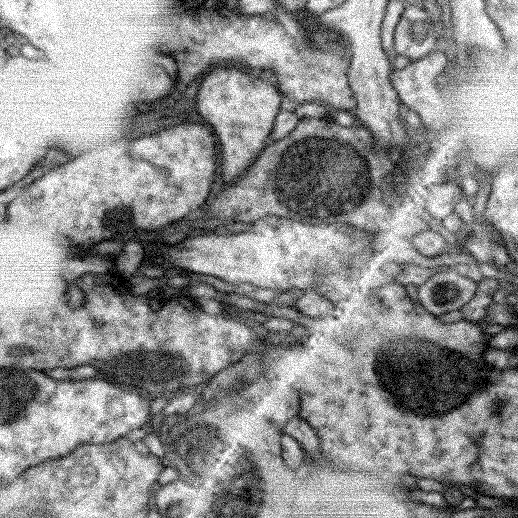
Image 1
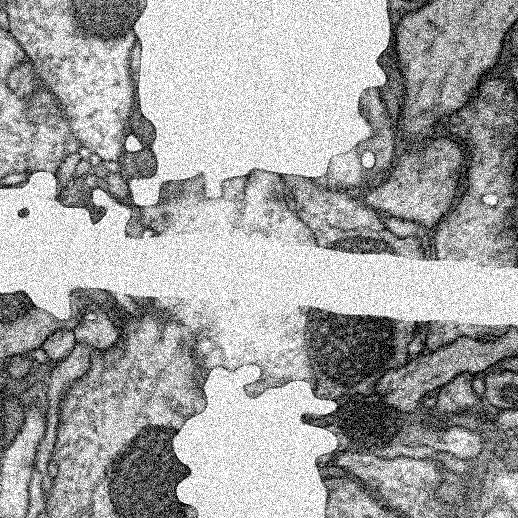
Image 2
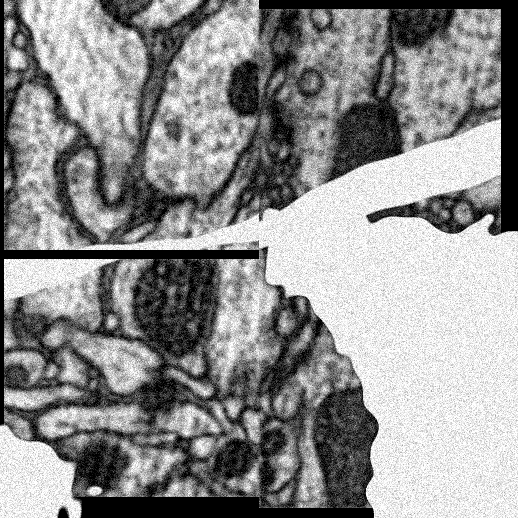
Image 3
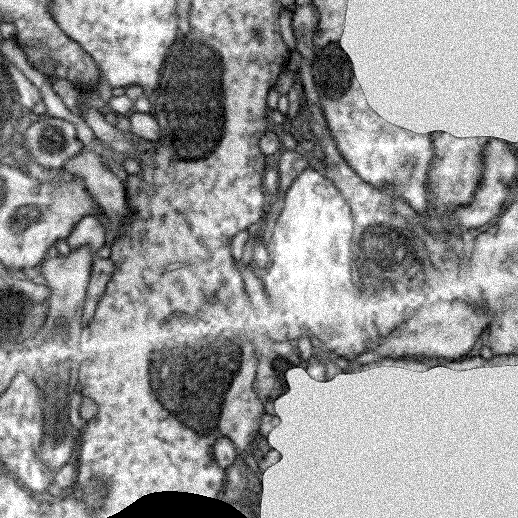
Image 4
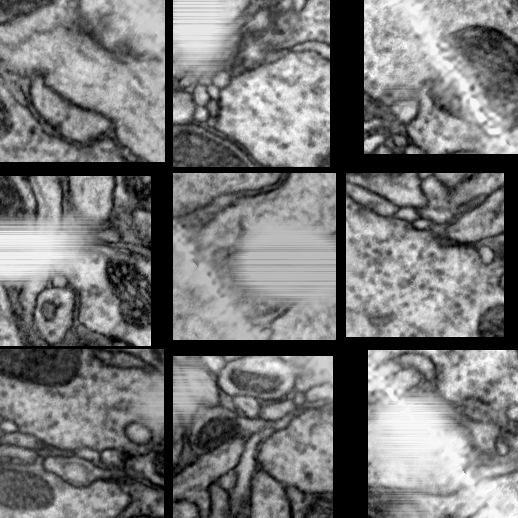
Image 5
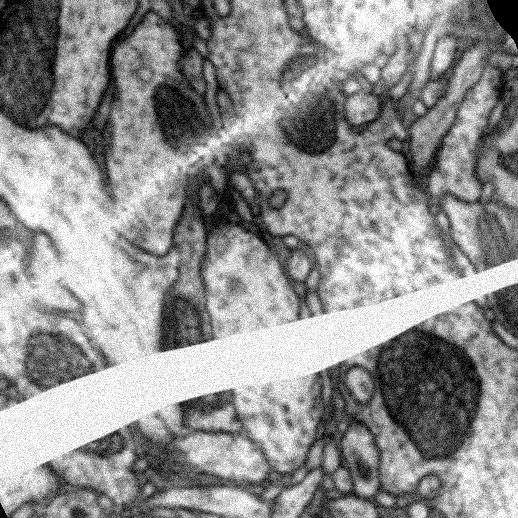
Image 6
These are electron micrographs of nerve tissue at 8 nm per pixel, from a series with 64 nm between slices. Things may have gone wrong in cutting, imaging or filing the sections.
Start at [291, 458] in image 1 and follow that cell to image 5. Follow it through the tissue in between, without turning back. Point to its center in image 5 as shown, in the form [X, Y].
[442, 205]

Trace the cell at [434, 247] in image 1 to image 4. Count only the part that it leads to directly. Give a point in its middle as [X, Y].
[316, 372]

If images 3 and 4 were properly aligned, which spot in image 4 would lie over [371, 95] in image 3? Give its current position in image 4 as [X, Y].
[194, 37]

